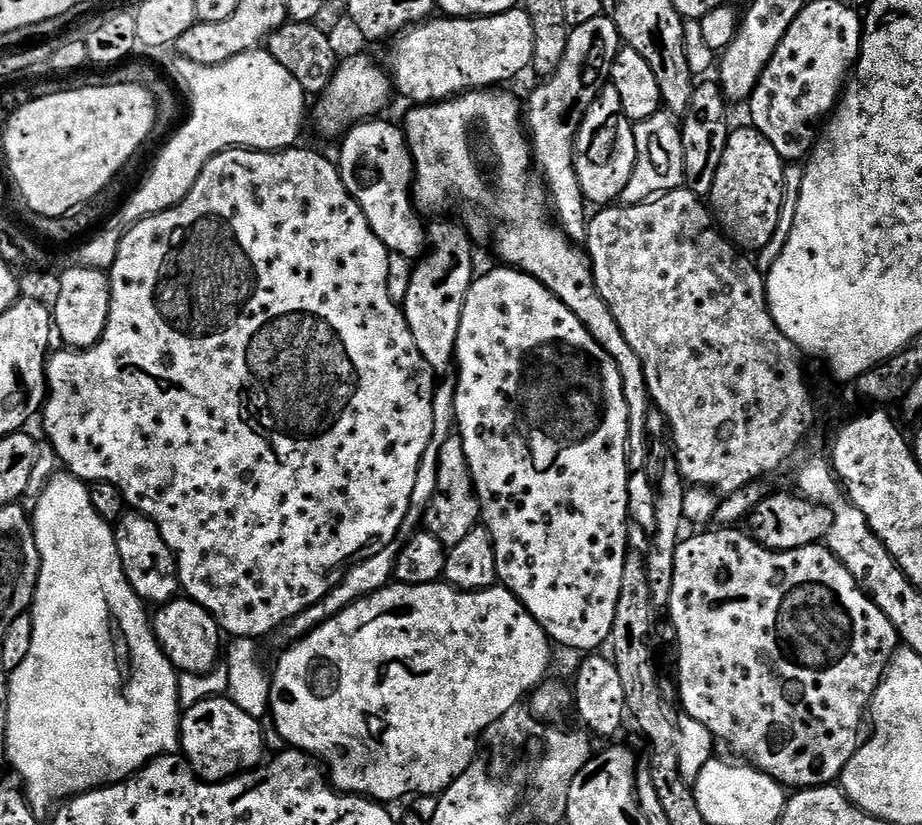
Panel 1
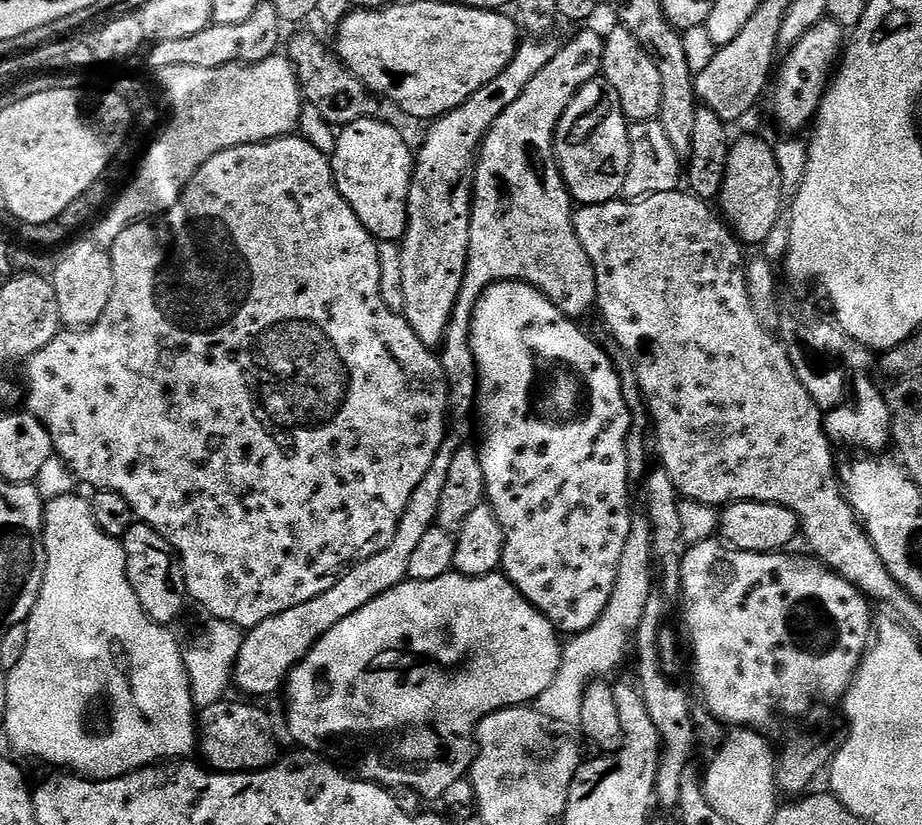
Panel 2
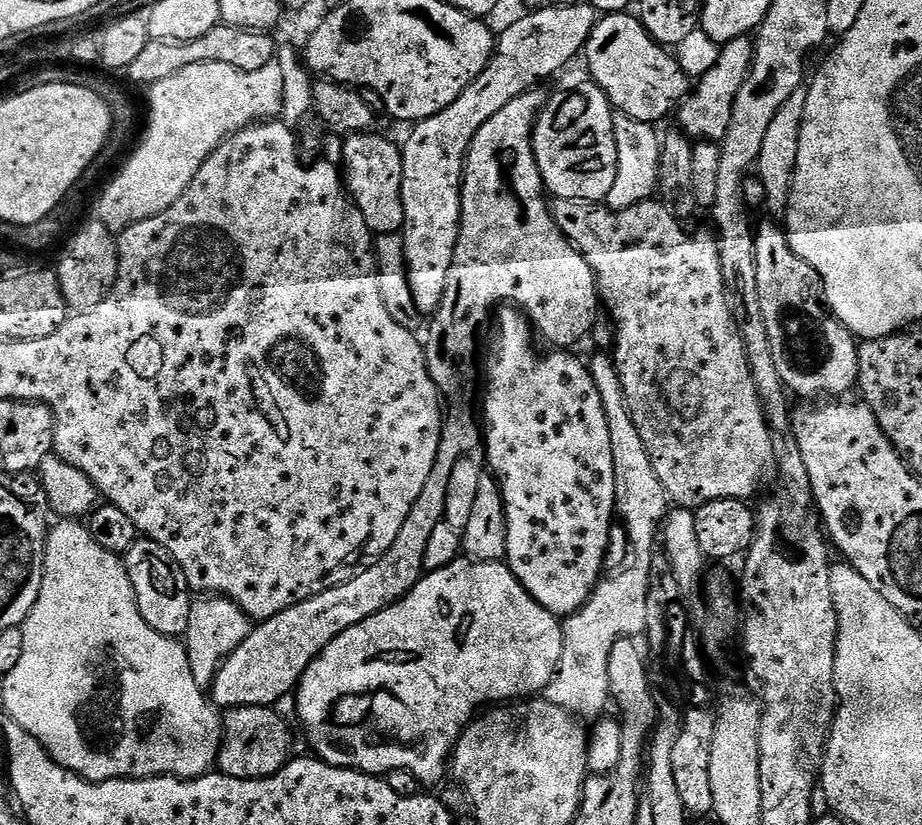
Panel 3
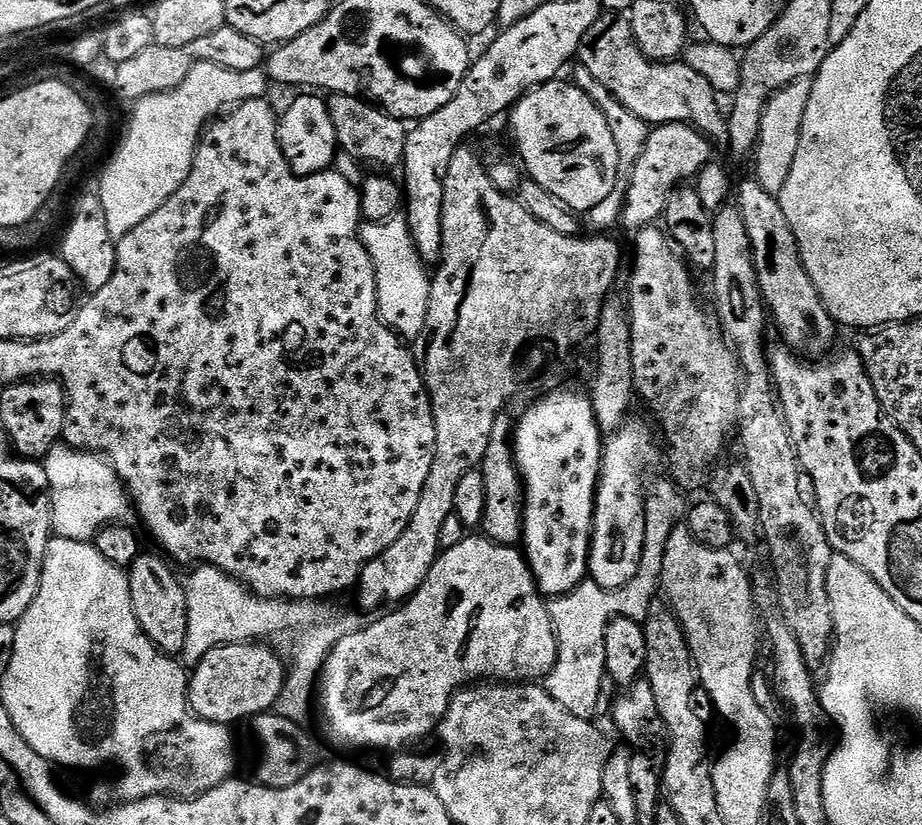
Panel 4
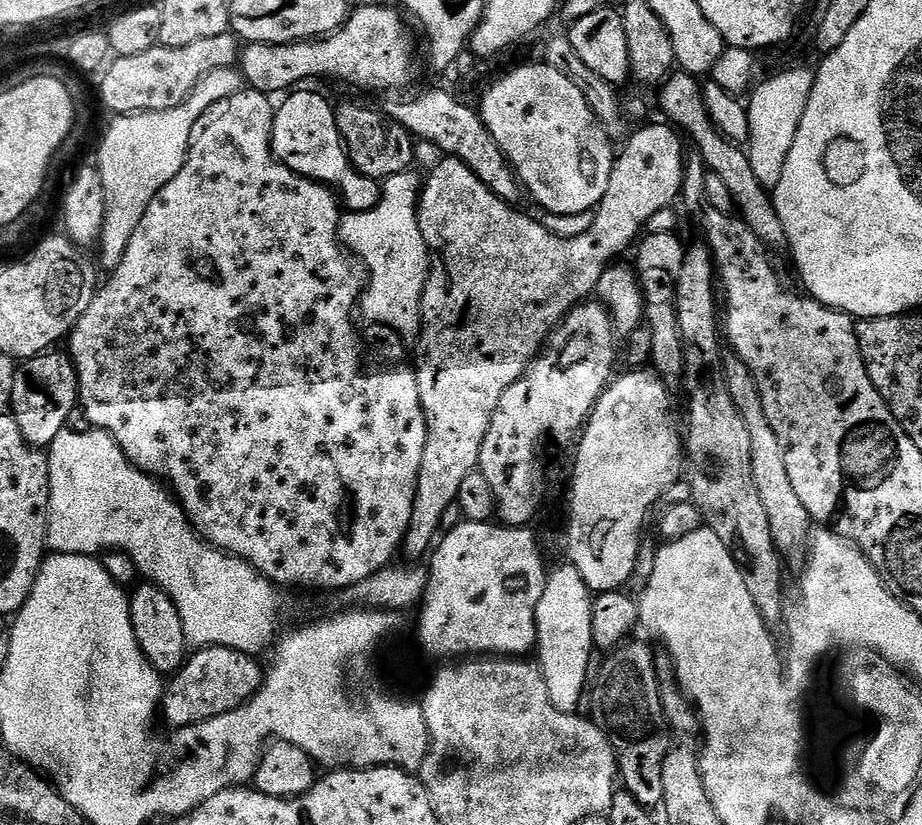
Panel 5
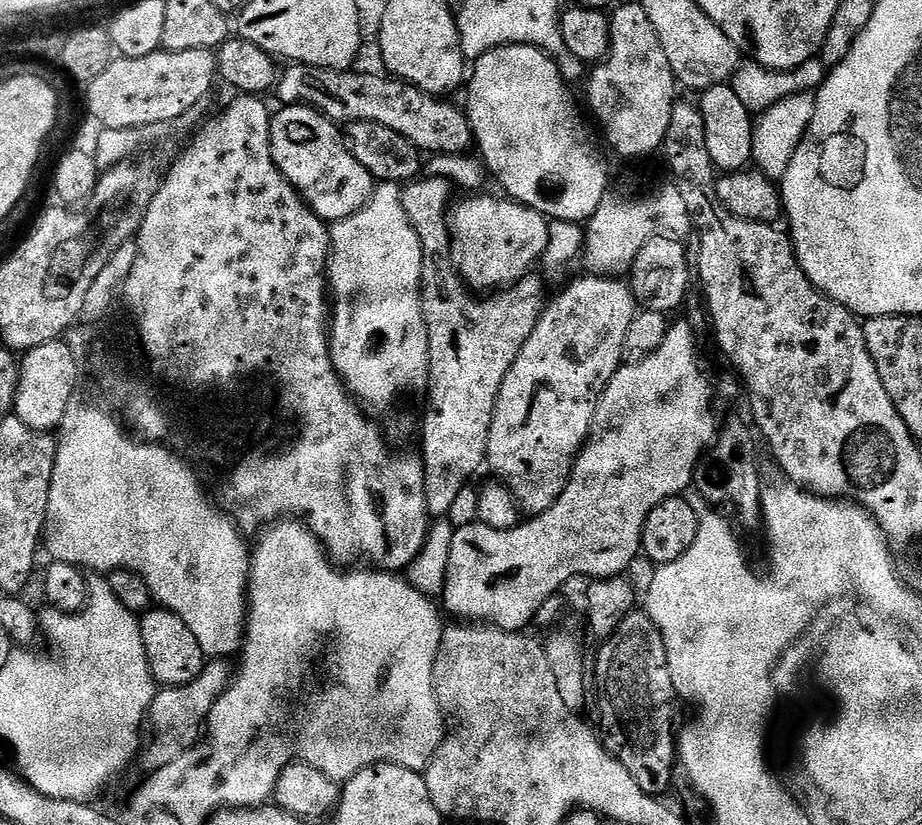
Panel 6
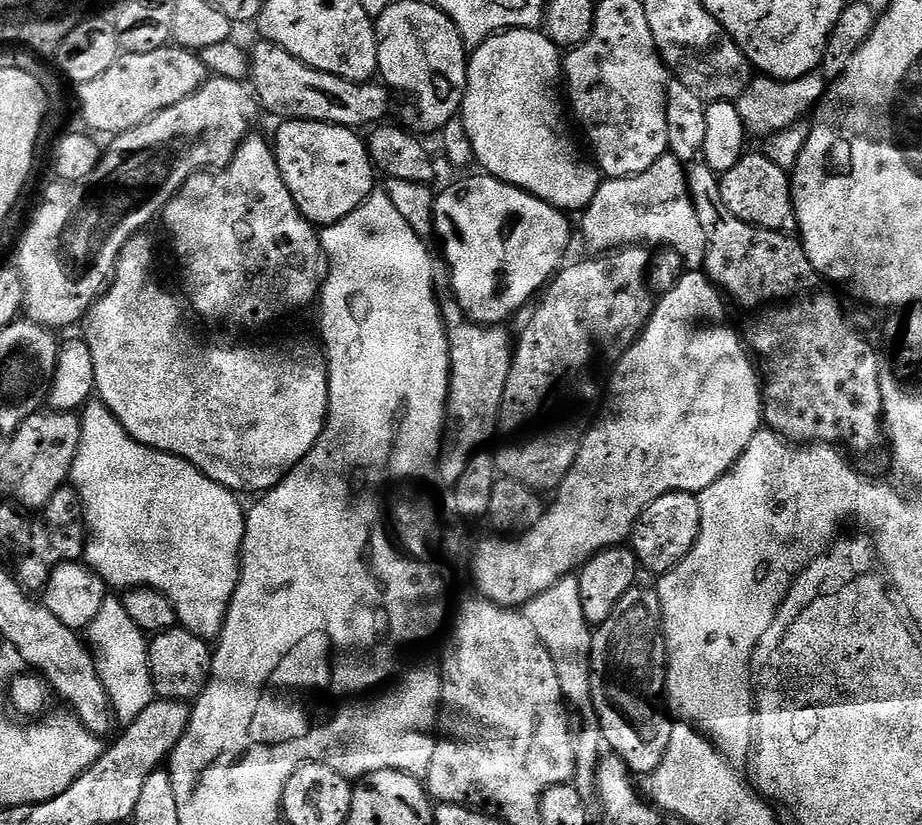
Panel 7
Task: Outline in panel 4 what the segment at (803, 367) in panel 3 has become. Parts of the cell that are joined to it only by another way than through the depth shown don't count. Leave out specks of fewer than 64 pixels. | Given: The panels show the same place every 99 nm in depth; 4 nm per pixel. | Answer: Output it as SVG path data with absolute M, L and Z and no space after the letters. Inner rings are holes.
M748 178L737 188L735 185L734 203L742 214L746 238L750 238L752 265L756 268L760 296L771 323L773 320L780 331L779 339L801 358L812 362L825 359L836 344L838 325L826 310L802 262L794 230L790 230L790 221L786 219L786 214L782 214L779 199L762 190L756 179Z

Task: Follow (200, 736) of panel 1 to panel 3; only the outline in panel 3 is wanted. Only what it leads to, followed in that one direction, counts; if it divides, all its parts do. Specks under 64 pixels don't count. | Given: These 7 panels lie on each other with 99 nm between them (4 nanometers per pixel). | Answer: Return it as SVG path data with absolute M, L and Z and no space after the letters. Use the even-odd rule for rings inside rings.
M246 706L229 708L223 713L224 736L220 739L218 761L219 771L223 775L239 780L264 780L286 767L293 755L292 732L276 711L272 706Z

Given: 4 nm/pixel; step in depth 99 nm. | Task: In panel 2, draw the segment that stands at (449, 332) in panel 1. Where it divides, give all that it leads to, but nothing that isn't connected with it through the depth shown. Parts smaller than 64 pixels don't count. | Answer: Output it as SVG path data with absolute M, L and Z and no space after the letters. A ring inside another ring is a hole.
M528 38L525 39L519 46L516 48L516 57L512 59L510 62L510 66L506 66L506 70L502 70L502 74L498 74L498 78L494 78L494 82L486 82L486 86L482 86L482 90L478 90L470 97L466 102L462 102L462 106L458 106L453 110L453 112L447 112L446 115L439 117L431 123L427 125L428 133L424 136L424 141L421 142L420 148L418 144L418 151L414 156L414 167L412 170L412 181L410 182L410 194L408 195L408 229L406 230L406 234L404 235L403 241L400 244L400 253L402 254L402 294L406 294L406 302L404 303L404 310L402 315L406 317L406 319L410 322L410 326L414 330L414 334L418 334L418 338L422 338L422 342L426 347L436 350L443 345L444 335L448 333L448 323L450 322L450 318L452 317L452 311L454 310L454 306L456 305L456 299L458 298L458 294L460 293L460 287L462 286L462 282L464 281L464 275L468 272L468 247L470 246L470 218L472 217L472 182L476 178L476 162L478 159L478 153L480 151L480 145L484 142L484 135L490 130L490 126L492 123L499 118L500 115L504 113L506 110L506 106L510 106L510 102L518 102L518 94L522 94L522 90L526 90L526 86L530 86L530 81L536 77L543 68L547 66L550 62L550 58L554 58L554 54L556 53L556 49L558 47L557 41L552 41L552 38Z

